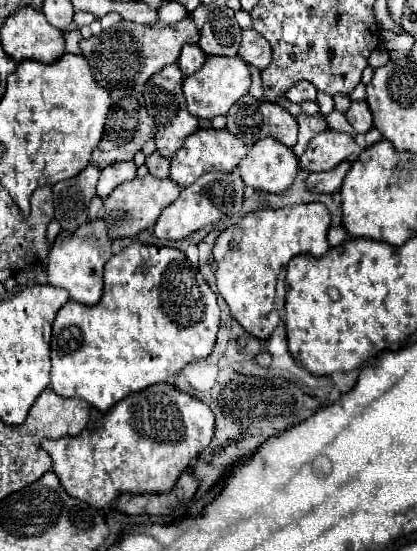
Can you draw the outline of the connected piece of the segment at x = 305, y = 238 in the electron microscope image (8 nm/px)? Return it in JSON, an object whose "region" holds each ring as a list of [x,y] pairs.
{"region":[[[310,202],[310,204],[296,204],[296,206],[286,206],[286,208],[264,208],[264,210],[256,210],[246,214],[238,224],[226,228],[216,238],[214,244],[214,260],[218,264],[216,268],[216,286],[218,292],[222,294],[222,298],[228,302],[232,316],[244,326],[244,330],[248,330],[252,336],[266,340],[274,328],[280,322],[280,312],[284,308],[284,272],[286,272],[286,264],[290,262],[290,258],[302,254],[312,254],[312,256],[324,256],[330,248],[328,244],[328,228],[330,228],[330,212],[324,204],[318,202]]]}

